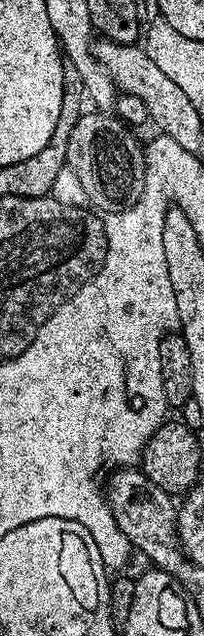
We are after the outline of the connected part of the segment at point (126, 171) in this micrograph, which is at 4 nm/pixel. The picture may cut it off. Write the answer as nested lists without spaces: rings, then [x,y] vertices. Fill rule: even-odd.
[[[85,112],[77,124],[73,124],[67,165],[77,172],[81,185],[85,187],[88,203],[96,211],[116,214],[137,204],[141,196],[147,167],[145,150],[131,134],[134,133],[125,123],[107,112]]]

